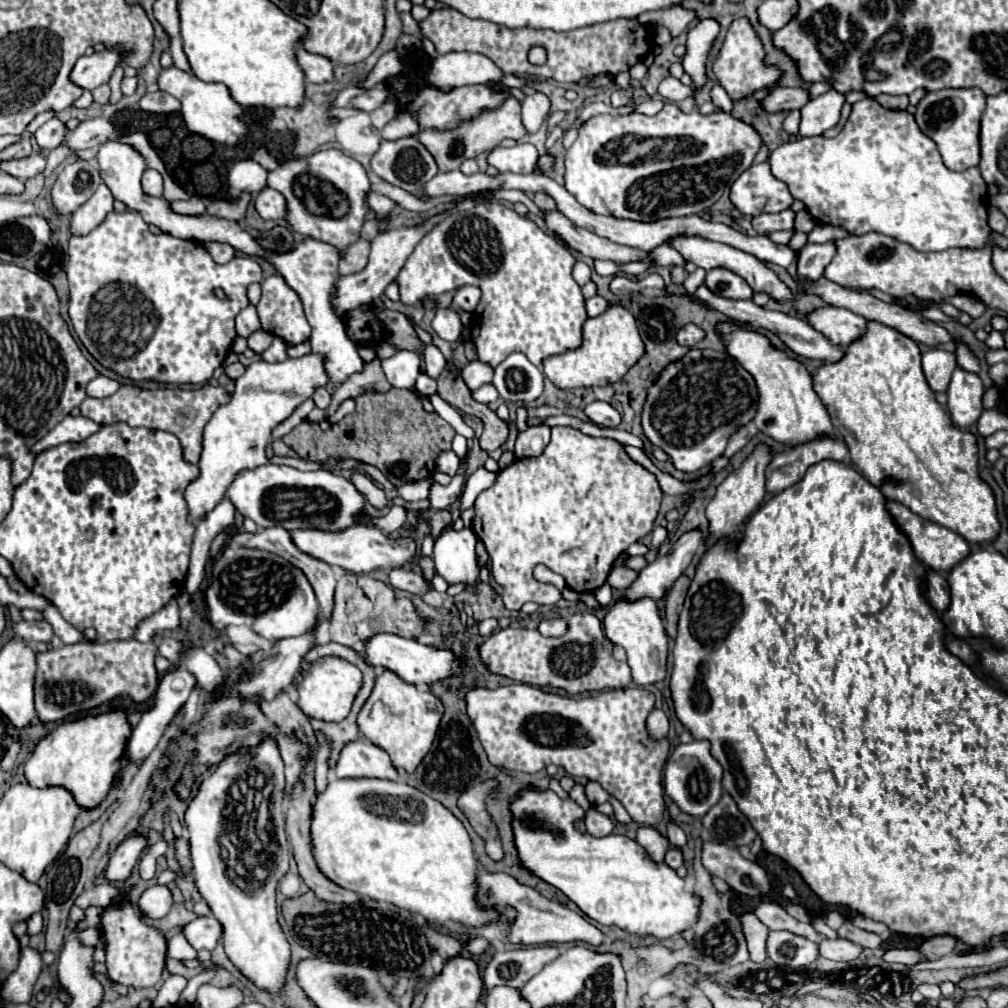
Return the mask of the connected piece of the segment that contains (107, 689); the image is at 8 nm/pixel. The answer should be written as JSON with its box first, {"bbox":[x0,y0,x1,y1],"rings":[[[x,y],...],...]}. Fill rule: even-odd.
{"bbox":[34,641,158,723],"rings":[[[128,641],[100,643],[74,643],[48,649],[46,653],[36,651],[36,687],[34,705],[36,715],[42,723],[62,721],[74,713],[84,713],[94,707],[106,705],[114,699],[130,699],[134,705],[146,703],[158,689],[158,671],[154,665],[158,651],[156,645]],[[70,691],[70,695],[66,695]],[[78,695],[78,699],[74,697]]]}

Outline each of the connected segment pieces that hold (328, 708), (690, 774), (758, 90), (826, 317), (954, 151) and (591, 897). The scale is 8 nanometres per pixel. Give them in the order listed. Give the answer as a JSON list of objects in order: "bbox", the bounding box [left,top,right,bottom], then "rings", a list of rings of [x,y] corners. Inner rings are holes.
[{"bbox":[294,657,362,721],"rings":[[[322,657],[310,661],[294,685],[298,691],[298,707],[308,717],[322,719],[322,721],[342,721],[350,713],[354,697],[360,691],[362,673],[358,667],[354,667],[350,661],[342,657]]]},{"bbox":[664,741,722,817],"rings":[[[692,741],[678,745],[666,761],[664,769],[664,791],[666,795],[688,815],[704,817],[722,795],[722,767],[710,753],[708,741]]]},{"bbox":[712,17,782,103],"rings":[[[746,17],[734,19],[726,31],[726,37],[724,37],[724,43],[722,43],[718,55],[712,61],[712,71],[714,71],[718,85],[730,95],[730,99],[734,103],[742,101],[742,99],[754,99],[760,103],[772,93],[774,83],[782,77],[782,73],[774,65],[766,65],[764,57],[766,57],[766,53],[764,53],[762,41],[760,41],[758,33],[754,31],[750,19],[746,19]]]},{"bbox":[808,307,868,347],"rings":[[[822,307],[808,315],[808,323],[824,333],[832,343],[846,347],[864,335],[868,321],[848,309]]]},{"bbox":[916,89,986,171],"rings":[[[940,89],[926,93],[916,105],[916,123],[928,135],[948,169],[966,171],[980,163],[980,117],[986,107],[986,95],[980,89]]]},{"bbox":[512,791,700,939],"rings":[[[524,791],[520,799],[512,803],[514,835],[520,861],[536,877],[560,889],[572,899],[590,919],[602,925],[618,925],[632,935],[652,935],[656,939],[670,939],[690,929],[700,915],[700,897],[686,891],[686,883],[666,863],[654,863],[646,857],[646,851],[626,835],[592,837],[580,833],[574,827],[576,819],[584,817],[584,809],[572,799],[560,799],[554,791]]]}]

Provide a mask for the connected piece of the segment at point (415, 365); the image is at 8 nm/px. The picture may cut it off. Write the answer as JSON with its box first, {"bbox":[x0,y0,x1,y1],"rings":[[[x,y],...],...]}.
{"bbox":[380,351,420,389],"rings":[[[398,351],[380,365],[392,387],[408,389],[414,387],[414,381],[420,373],[420,355],[414,351]]]}

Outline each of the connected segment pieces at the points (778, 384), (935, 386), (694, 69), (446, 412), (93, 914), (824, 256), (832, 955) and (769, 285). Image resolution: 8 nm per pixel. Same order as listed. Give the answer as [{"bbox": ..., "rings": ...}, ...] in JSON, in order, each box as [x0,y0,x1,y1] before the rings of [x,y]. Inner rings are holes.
[{"bbox":[718,321,836,457],"rings":[[[732,321],[718,325],[718,333],[728,341],[728,353],[754,377],[758,387],[758,411],[754,421],[750,421],[746,427],[736,431],[736,435],[732,435],[722,457],[732,457],[736,451],[740,451],[748,443],[748,439],[756,435],[756,431],[764,431],[766,435],[784,445],[806,443],[820,435],[836,437],[830,415],[822,405],[820,397],[814,393],[812,377],[802,363],[790,359],[782,351],[776,351],[764,335],[756,331],[746,331]]]},{"bbox":[922,349,956,391],"rings":[[[930,349],[922,355],[922,371],[932,391],[946,391],[954,369],[956,369],[954,353]]]},{"bbox":[684,19,718,89],"rings":[[[712,19],[698,21],[698,25],[688,33],[688,43],[686,43],[686,57],[684,57],[684,71],[692,77],[694,89],[704,85],[706,81],[706,63],[708,63],[708,53],[712,49],[712,43],[718,35],[718,23]]]},{"bbox":[430,395,474,439],"rings":[[[432,395],[430,397],[430,403],[432,403],[432,407],[434,407],[434,411],[456,431],[456,433],[460,433],[460,435],[464,435],[466,439],[472,439],[474,437],[474,431],[460,419],[460,413],[452,407],[452,405],[448,405],[442,397],[438,397],[438,395]]]},{"bbox":[78,907,102,929],"rings":[[[90,907],[84,911],[86,919],[82,923],[78,923],[78,927],[96,927],[100,929],[100,915],[102,915],[102,907]]]},{"bbox":[798,241,836,281],"rings":[[[828,241],[822,245],[808,243],[798,253],[798,275],[808,281],[816,281],[818,277],[822,277],[826,265],[832,261],[834,253],[836,253],[834,241]]]},{"bbox":[820,937,864,961],"rings":[[[840,937],[834,941],[830,941],[830,939],[820,941],[820,955],[830,961],[854,961],[860,957],[862,951],[864,949],[860,945],[856,945],[848,939],[840,939]]]},{"bbox":[670,237,794,303],"rings":[[[676,237],[676,239],[670,241],[670,245],[672,245],[676,251],[680,251],[680,253],[684,255],[684,259],[690,261],[690,263],[694,263],[696,267],[702,267],[702,269],[706,269],[706,271],[716,269],[716,267],[724,267],[724,269],[734,271],[736,275],[740,275],[742,279],[746,279],[746,283],[752,287],[752,291],[756,291],[756,293],[766,293],[766,295],[770,295],[770,299],[774,299],[774,301],[778,301],[778,303],[788,303],[788,301],[794,299],[792,291],[786,287],[784,281],[780,281],[780,277],[778,277],[772,269],[768,269],[762,261],[758,261],[756,257],[752,257],[752,255],[748,255],[748,253],[744,253],[744,251],[738,251],[738,249],[728,247],[728,245],[724,245],[724,243],[700,239],[700,237]]]}]

